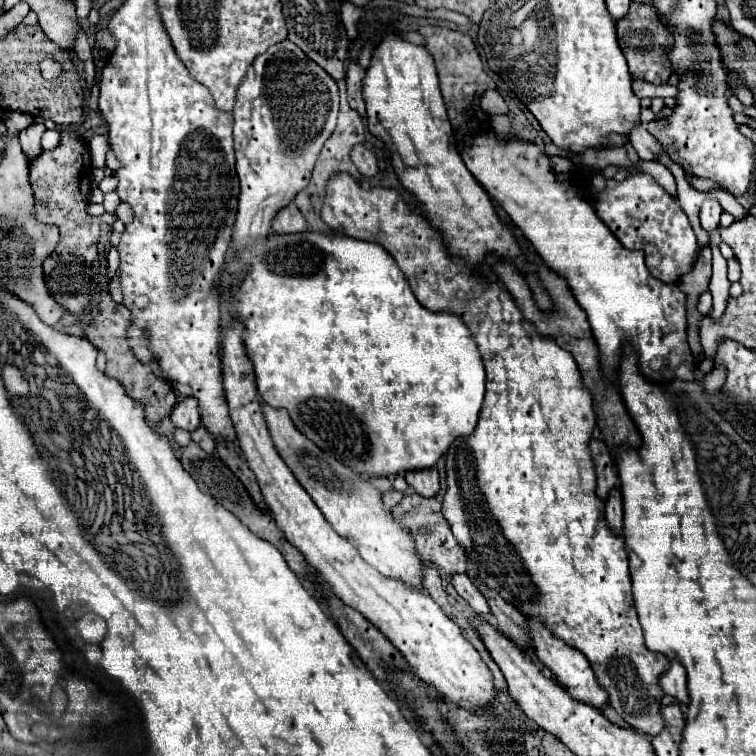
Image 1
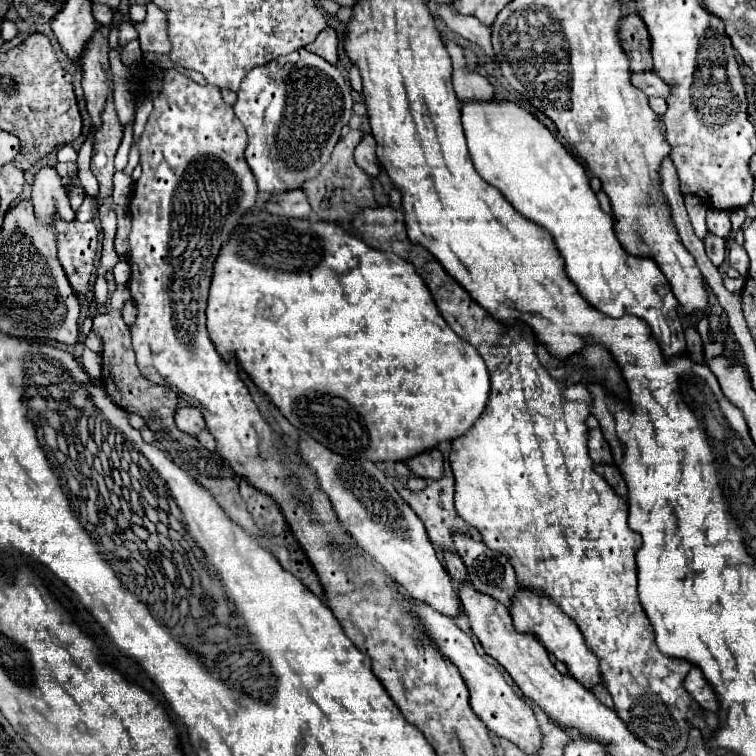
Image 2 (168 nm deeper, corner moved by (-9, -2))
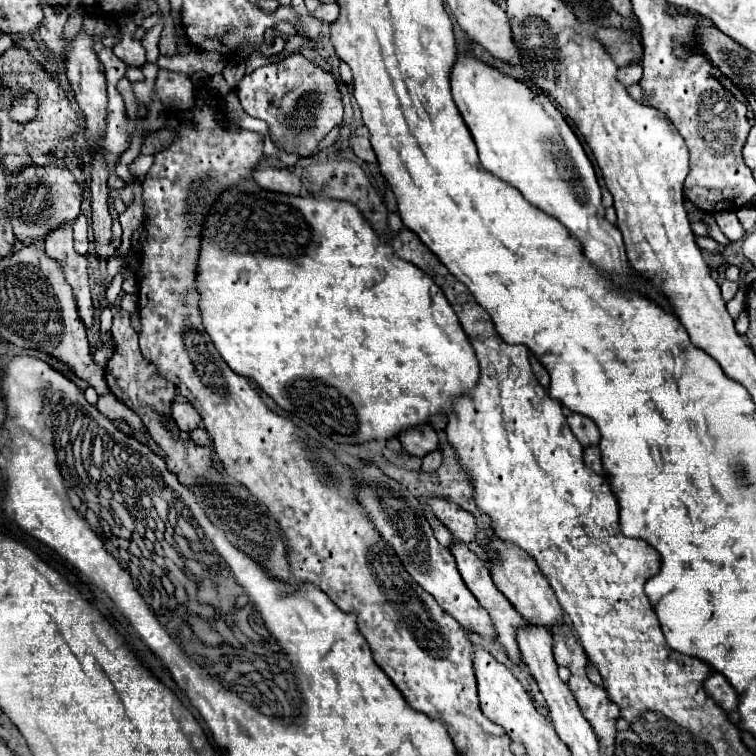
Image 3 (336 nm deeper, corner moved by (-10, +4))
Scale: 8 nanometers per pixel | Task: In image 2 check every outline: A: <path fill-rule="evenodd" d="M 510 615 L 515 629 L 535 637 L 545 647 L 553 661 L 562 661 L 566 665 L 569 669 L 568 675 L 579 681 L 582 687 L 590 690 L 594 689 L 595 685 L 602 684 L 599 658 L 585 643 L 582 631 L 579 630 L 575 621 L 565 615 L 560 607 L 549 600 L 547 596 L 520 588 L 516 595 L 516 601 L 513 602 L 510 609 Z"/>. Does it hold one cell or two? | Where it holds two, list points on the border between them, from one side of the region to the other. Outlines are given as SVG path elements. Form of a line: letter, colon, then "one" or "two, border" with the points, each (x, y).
A: one

